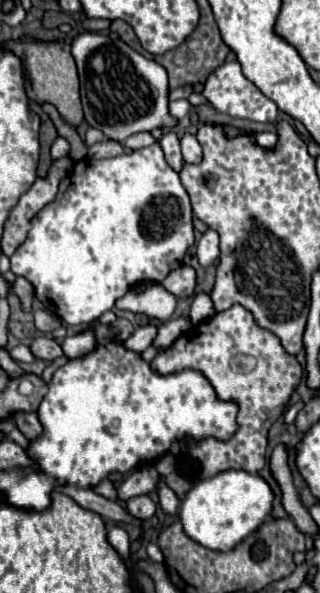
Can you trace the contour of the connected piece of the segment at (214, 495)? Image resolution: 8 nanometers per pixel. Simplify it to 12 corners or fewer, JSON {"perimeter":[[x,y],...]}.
{"perimeter":[[260,475],[196,481],[178,515],[190,539],[230,551],[272,511]]}

